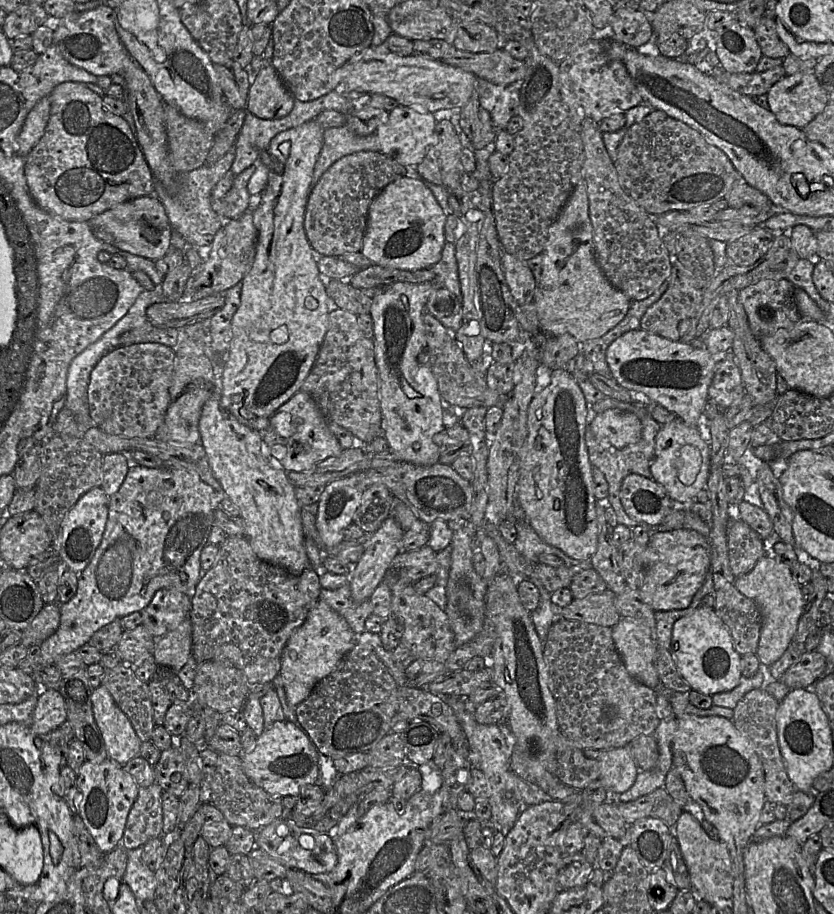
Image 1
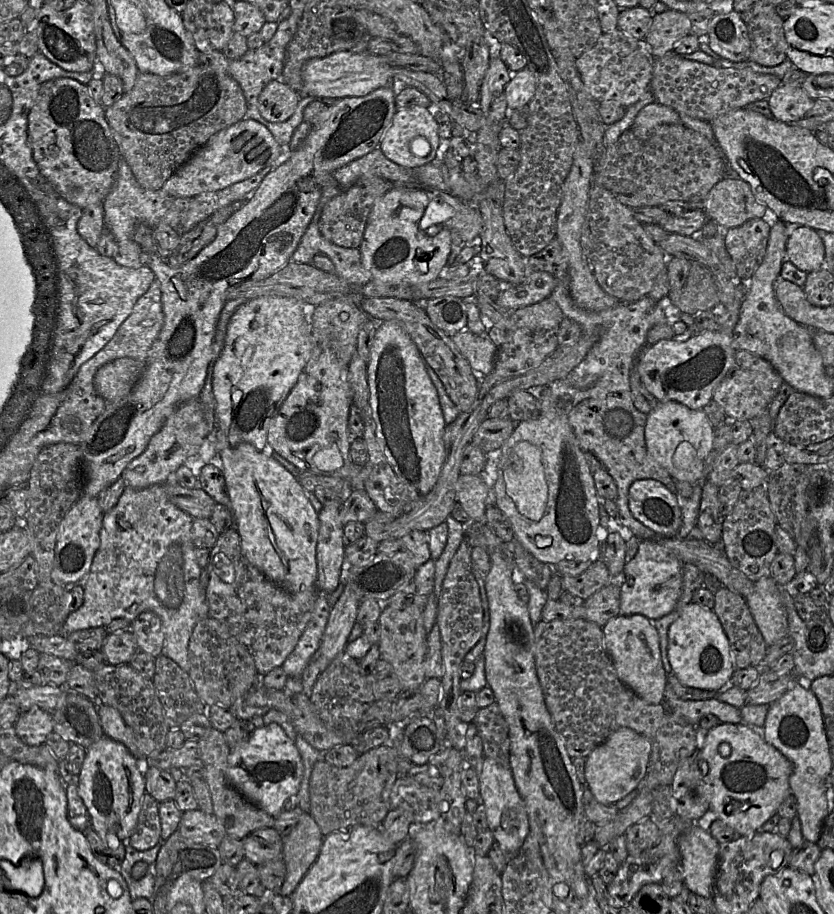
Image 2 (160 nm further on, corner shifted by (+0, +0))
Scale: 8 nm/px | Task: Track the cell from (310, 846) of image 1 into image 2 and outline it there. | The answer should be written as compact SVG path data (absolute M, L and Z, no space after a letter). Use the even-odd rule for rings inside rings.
M261 828L242 839L244 856L255 865L282 857L283 837L273 828Z

